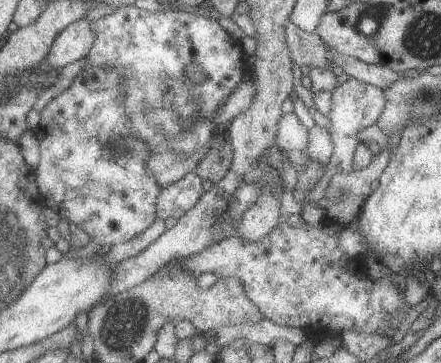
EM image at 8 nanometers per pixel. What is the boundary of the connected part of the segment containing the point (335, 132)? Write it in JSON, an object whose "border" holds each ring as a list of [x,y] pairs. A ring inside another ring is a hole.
{"border":[[[354,78],[340,79],[337,86],[331,91],[331,107],[327,118],[330,121],[327,132],[332,142],[332,152],[325,166],[325,173],[330,177],[335,173],[350,173],[353,170],[353,153],[357,145],[357,131],[375,123],[384,109],[383,89],[370,84],[362,83]]]}

